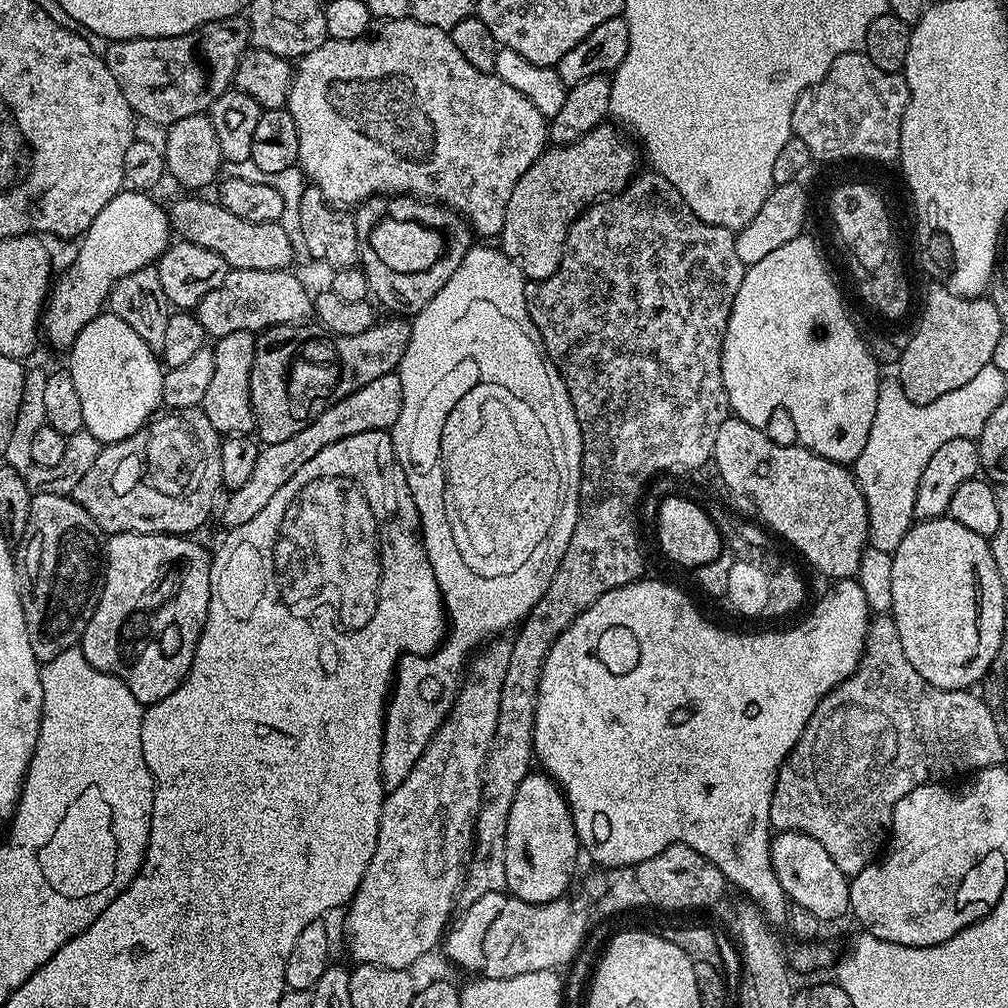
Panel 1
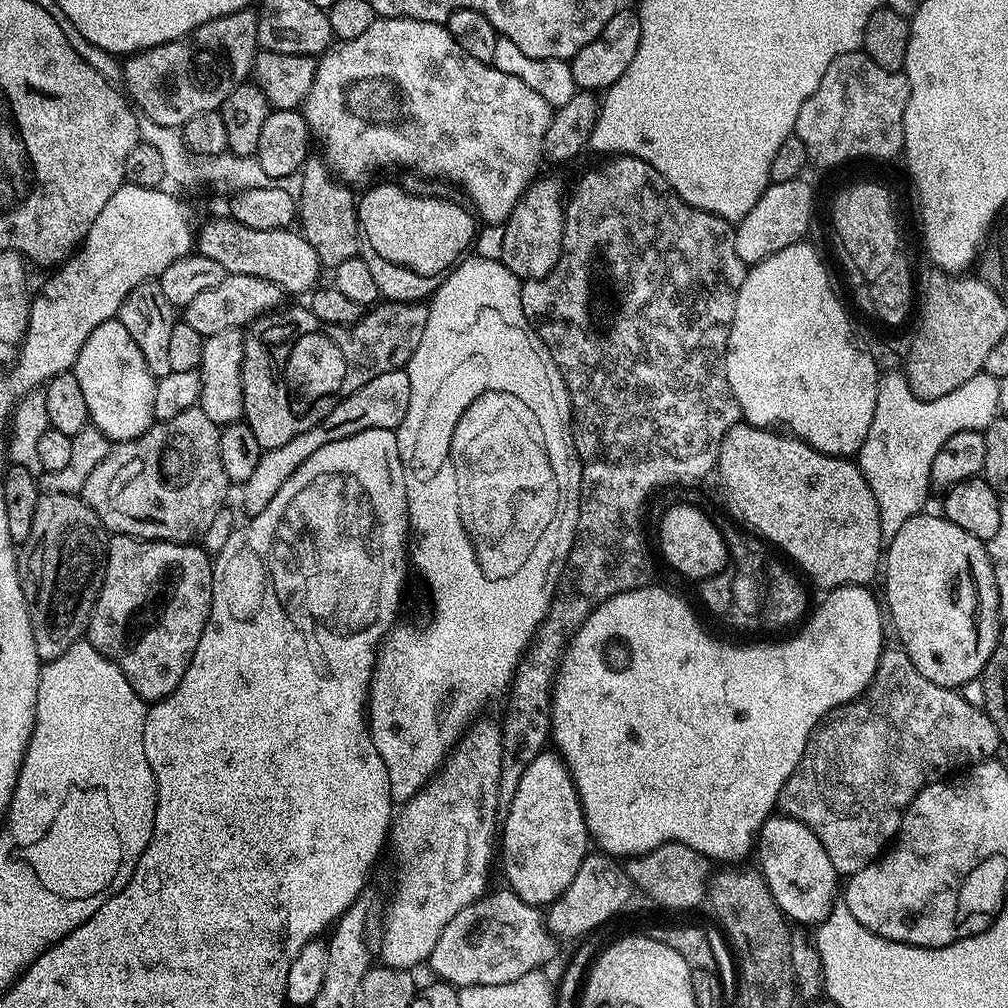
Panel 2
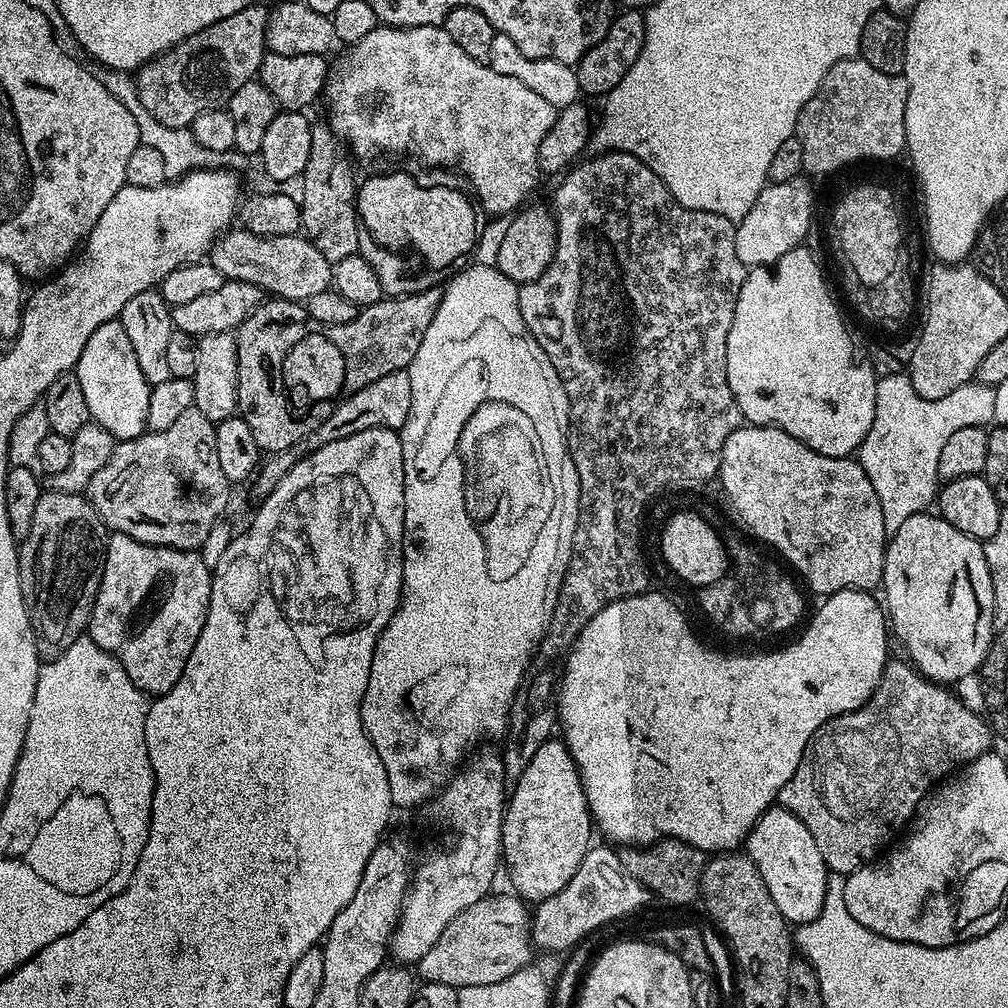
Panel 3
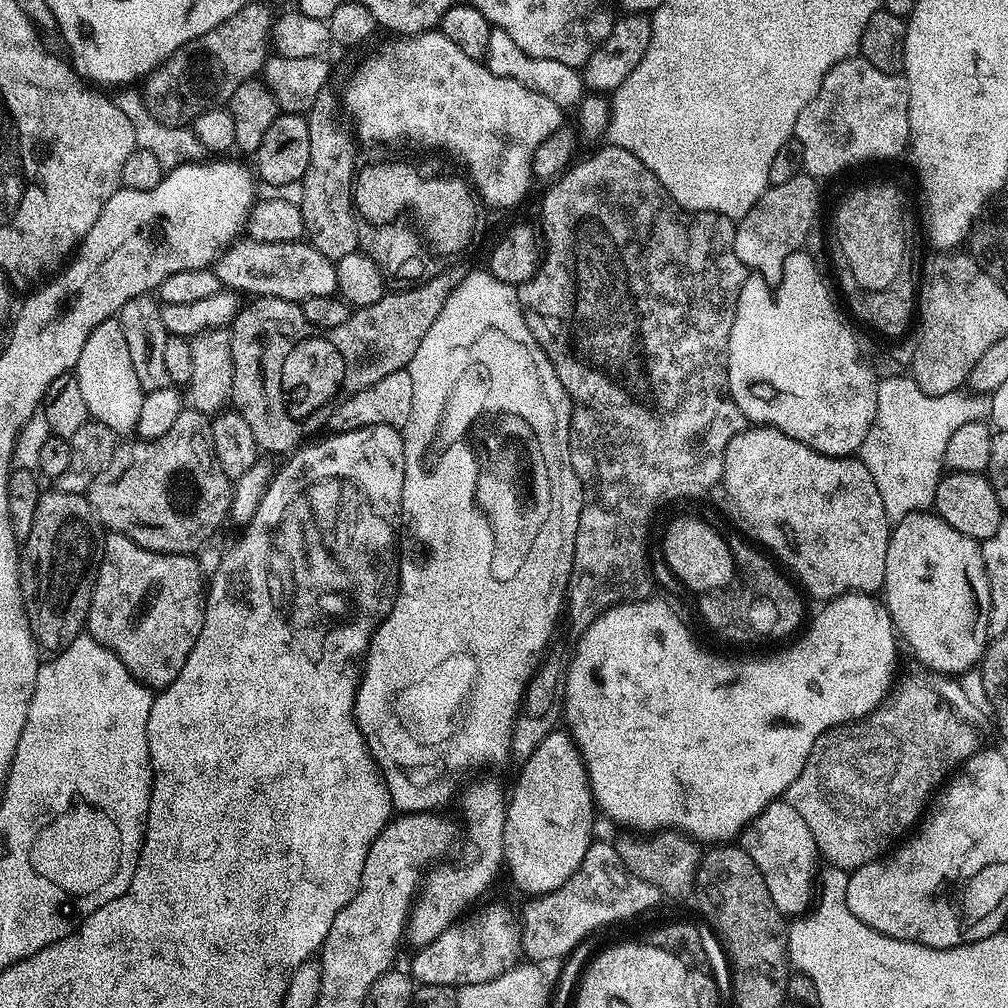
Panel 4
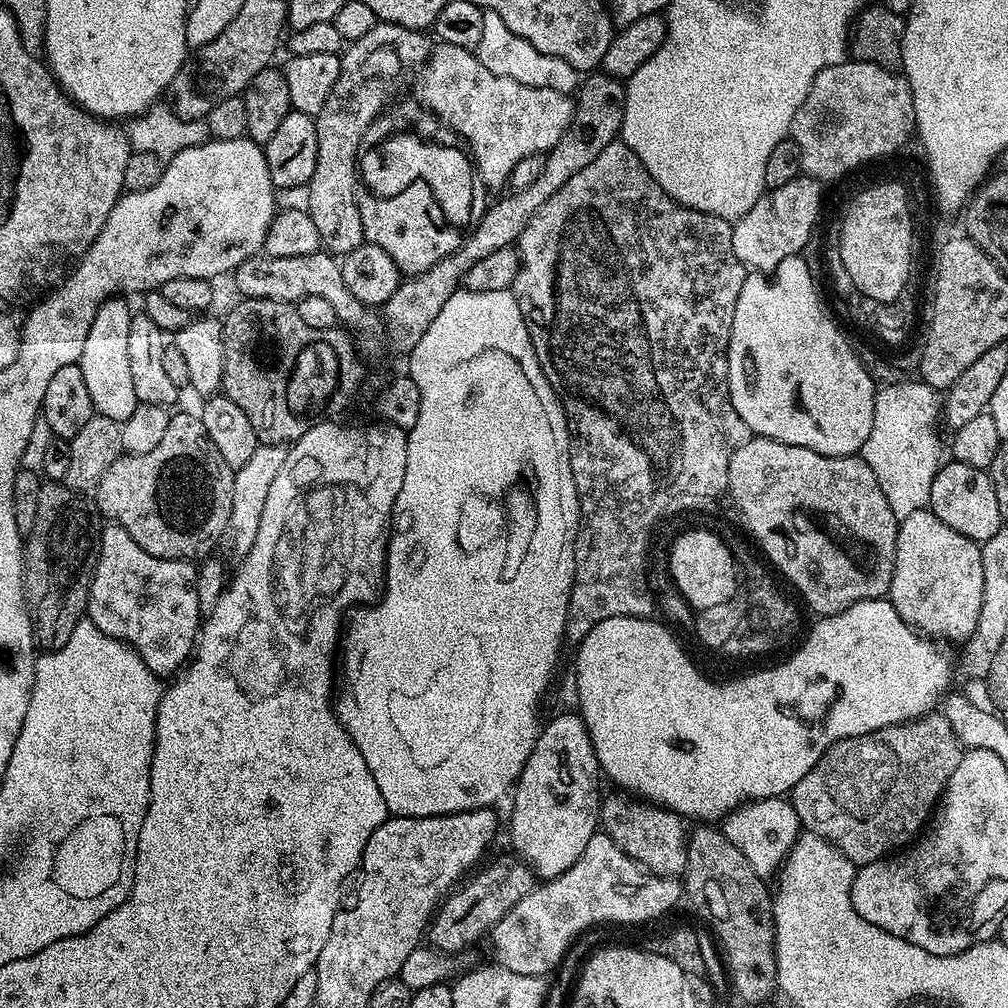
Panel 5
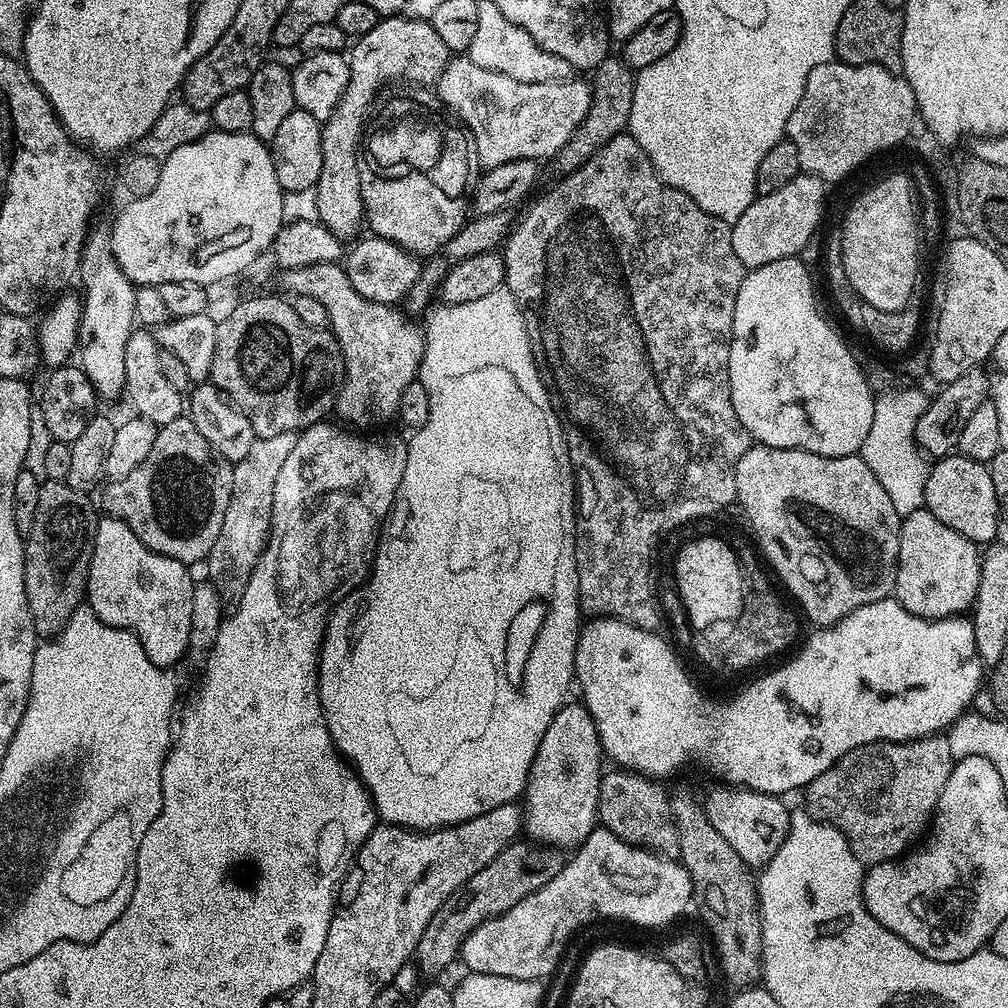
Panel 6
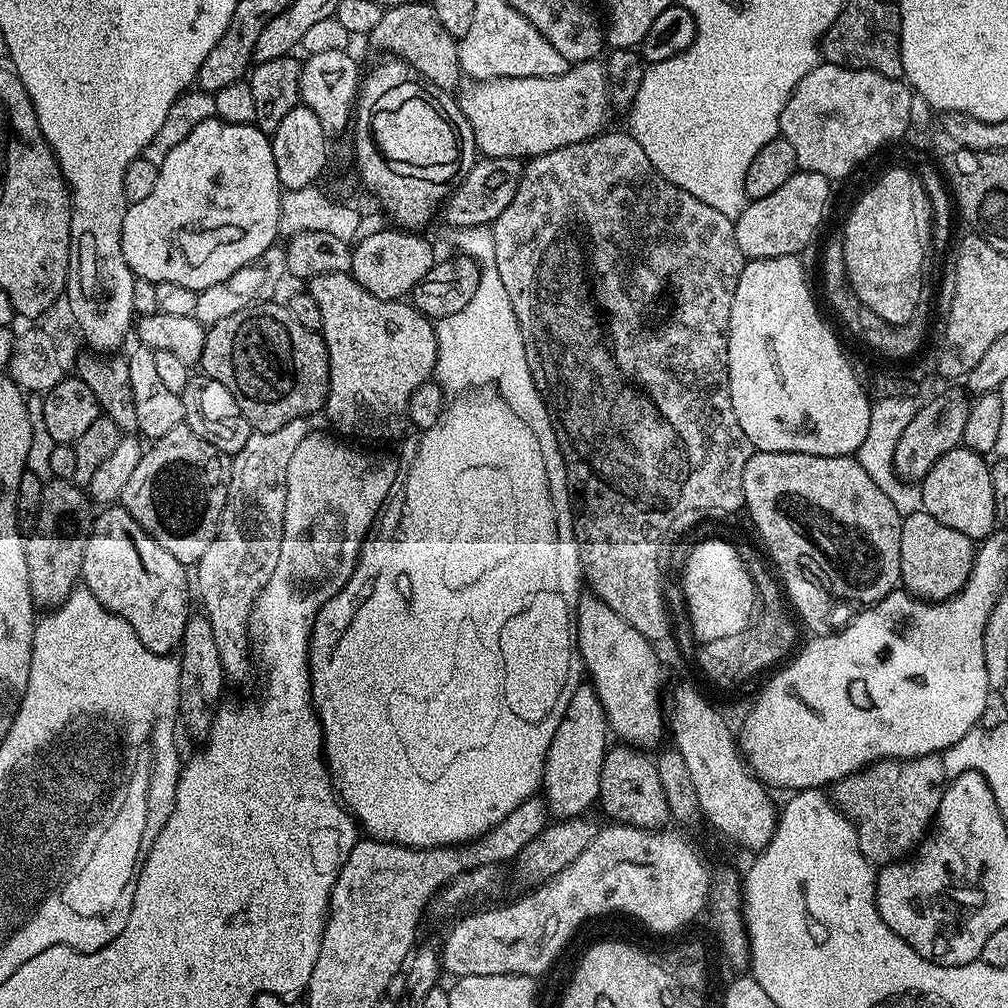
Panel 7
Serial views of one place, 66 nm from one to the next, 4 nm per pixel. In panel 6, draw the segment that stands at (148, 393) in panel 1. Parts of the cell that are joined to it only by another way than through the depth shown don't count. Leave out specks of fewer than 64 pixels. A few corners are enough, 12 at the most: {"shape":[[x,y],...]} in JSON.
{"shape":[[107,227],[89,231],[79,367],[101,401],[125,395],[136,288]]}

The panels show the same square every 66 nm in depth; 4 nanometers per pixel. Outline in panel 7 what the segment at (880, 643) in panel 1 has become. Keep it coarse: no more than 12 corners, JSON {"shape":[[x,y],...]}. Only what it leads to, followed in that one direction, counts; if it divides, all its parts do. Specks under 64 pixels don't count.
{"shape":[[941,757],[878,760],[830,796],[873,866],[905,859],[936,818]]}

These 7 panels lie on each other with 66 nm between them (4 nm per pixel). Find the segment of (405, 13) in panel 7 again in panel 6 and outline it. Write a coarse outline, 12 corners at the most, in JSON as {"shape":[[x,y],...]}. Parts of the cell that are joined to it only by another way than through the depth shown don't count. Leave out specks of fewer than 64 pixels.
{"shape":[[386,16],[347,53],[350,82],[323,121],[320,223],[366,224],[363,124],[384,80],[435,85],[450,53],[418,16]]}

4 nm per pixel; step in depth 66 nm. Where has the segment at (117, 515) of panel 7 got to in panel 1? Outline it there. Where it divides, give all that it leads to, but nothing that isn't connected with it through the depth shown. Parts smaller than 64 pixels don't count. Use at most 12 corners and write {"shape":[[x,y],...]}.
{"shape":[[113,532],[78,647],[145,706],[188,677],[212,557]]}

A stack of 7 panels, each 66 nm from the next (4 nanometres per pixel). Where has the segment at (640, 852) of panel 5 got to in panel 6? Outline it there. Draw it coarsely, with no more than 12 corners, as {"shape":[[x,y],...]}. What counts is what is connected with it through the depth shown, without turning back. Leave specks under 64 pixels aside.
{"shape":[[627,770],[600,777],[599,823],[648,852],[676,858],[665,785]]}

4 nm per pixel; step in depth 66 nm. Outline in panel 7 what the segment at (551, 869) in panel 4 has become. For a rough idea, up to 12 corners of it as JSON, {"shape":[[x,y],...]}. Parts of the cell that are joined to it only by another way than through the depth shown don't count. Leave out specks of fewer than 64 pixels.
{"shape":[[576,688],[544,763],[553,817],[599,801],[608,719]]}

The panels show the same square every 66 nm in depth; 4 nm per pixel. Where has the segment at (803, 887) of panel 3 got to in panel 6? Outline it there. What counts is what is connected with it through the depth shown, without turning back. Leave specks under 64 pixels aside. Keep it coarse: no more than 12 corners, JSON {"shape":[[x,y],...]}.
{"shape":[[719,786],[702,803],[710,826],[753,870],[788,833],[780,796]]}

